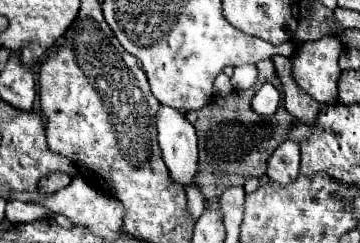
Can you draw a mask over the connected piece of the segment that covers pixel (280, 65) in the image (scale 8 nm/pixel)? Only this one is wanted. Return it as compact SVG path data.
M275 56L273 64L277 68L277 74L281 74L281 86L283 86L283 104L291 112L291 116L299 118L301 122L311 124L319 112L319 104L303 90L299 90L299 84L293 80L291 72L291 58Z

